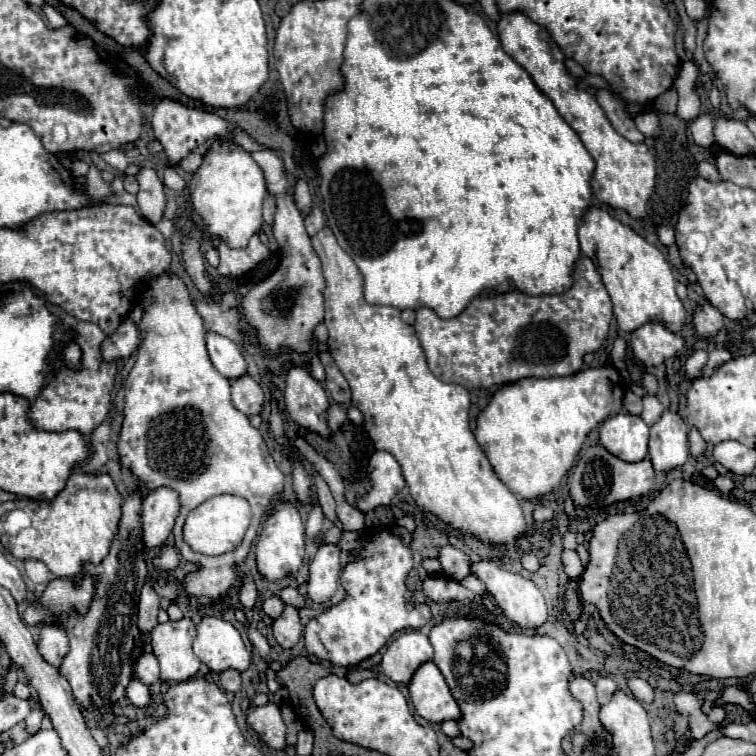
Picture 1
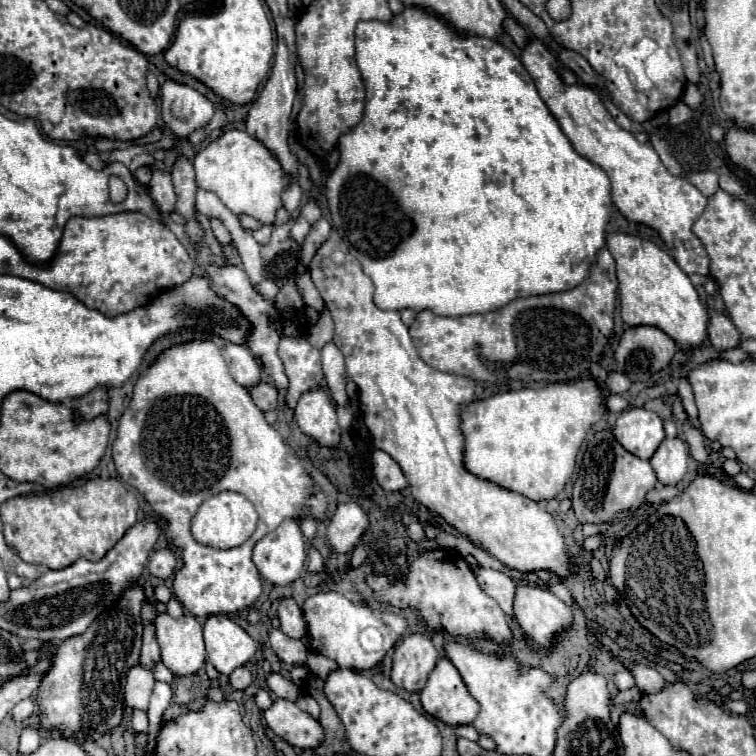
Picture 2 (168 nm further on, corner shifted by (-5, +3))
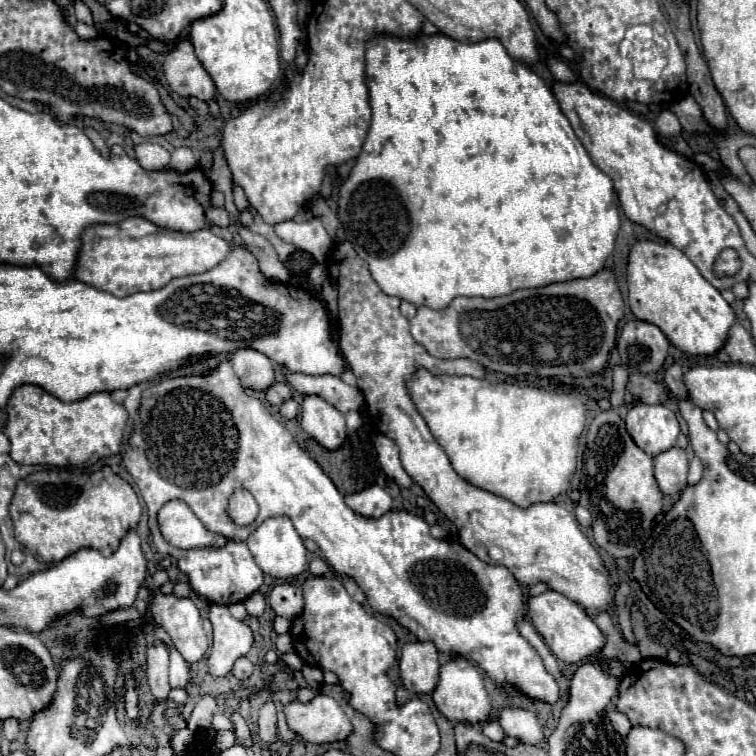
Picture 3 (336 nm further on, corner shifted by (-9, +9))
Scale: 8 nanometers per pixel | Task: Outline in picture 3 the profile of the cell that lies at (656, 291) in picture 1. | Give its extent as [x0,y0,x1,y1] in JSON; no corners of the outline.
[627,241,735,355]

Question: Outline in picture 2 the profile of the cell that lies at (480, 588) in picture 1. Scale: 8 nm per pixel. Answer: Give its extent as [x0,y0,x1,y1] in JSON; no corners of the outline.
[475,567,515,615]

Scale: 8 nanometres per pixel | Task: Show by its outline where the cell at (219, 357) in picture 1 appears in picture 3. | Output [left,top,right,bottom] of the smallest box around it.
[231,349,275,391]

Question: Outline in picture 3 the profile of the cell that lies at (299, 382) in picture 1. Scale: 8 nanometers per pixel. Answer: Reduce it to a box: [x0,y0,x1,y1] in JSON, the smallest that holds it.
[301,395,347,451]

